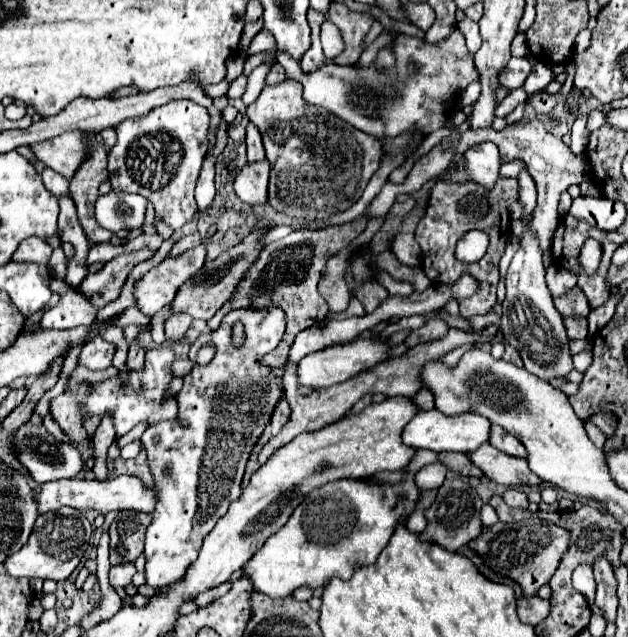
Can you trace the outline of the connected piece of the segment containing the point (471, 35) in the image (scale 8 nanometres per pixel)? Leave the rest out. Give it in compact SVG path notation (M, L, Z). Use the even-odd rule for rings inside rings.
M464 18L462 22L458 22L458 28L460 28L460 30L464 32L464 36L466 36L466 46L468 46L468 50L474 54L474 52L480 48L480 44L482 44L478 24L472 22L472 20L468 20L468 18Z

